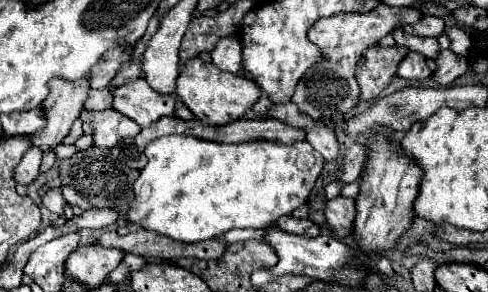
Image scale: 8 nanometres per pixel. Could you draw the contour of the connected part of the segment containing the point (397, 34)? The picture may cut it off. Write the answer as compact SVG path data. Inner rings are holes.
M401 29L393 31L393 37L395 37L397 45L403 45L411 51L421 51L429 59L437 59L437 55L439 55L439 43L435 37L415 37Z

